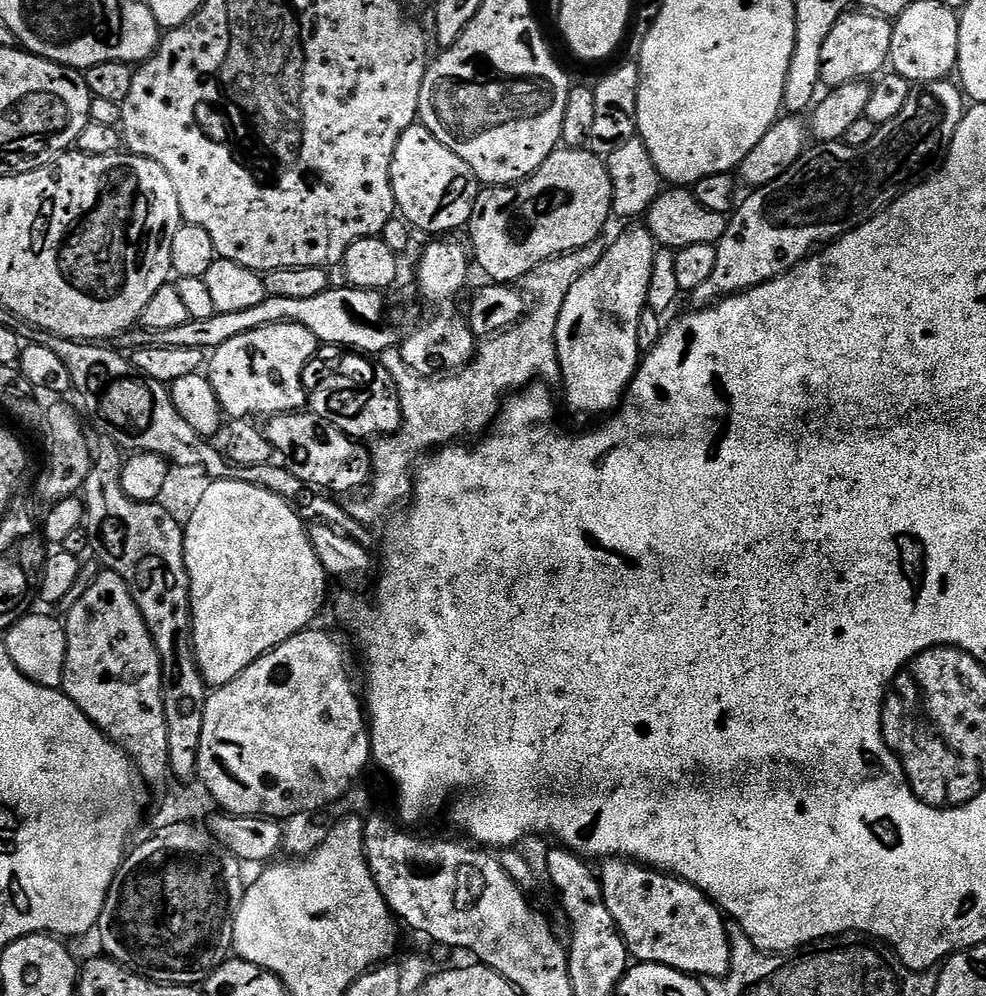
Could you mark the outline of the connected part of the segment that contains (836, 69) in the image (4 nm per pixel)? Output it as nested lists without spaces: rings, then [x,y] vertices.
[[[863,10],[845,12],[834,26],[834,30],[830,30],[830,38],[822,42],[821,85],[825,89],[837,88],[846,86],[846,82],[875,77],[888,64],[892,26],[891,19],[870,12]]]

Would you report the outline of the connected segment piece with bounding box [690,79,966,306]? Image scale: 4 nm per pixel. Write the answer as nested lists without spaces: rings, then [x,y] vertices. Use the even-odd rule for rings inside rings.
[[[947,79],[939,80],[938,82],[930,82],[929,84],[921,84],[913,87],[910,98],[906,98],[906,106],[902,106],[902,110],[898,113],[898,118],[879,125],[874,134],[874,138],[870,138],[870,142],[866,142],[866,146],[851,148],[842,142],[824,142],[816,146],[820,148],[809,147],[804,155],[801,156],[800,160],[794,162],[794,166],[790,166],[790,170],[786,170],[786,174],[782,174],[782,178],[778,178],[774,182],[770,182],[761,188],[749,191],[747,193],[748,197],[746,197],[741,204],[739,201],[738,207],[731,213],[726,234],[720,239],[719,244],[716,245],[716,249],[718,250],[718,266],[714,266],[713,272],[710,273],[710,279],[707,280],[704,285],[698,286],[698,290],[694,290],[690,294],[690,300],[696,303],[693,305],[711,306],[715,304],[717,300],[722,300],[726,296],[731,296],[738,292],[745,292],[748,288],[770,282],[774,278],[778,278],[782,273],[790,271],[791,268],[799,264],[801,260],[807,260],[810,253],[817,246],[827,246],[831,244],[833,240],[838,239],[840,236],[845,236],[850,230],[862,226],[867,220],[877,216],[884,208],[889,208],[902,193],[907,192],[910,188],[915,188],[916,185],[931,176],[932,173],[937,171],[940,165],[943,164],[944,159],[948,157],[948,151],[952,145],[954,134],[958,130],[958,122],[962,122],[965,111],[966,97],[959,83]]]

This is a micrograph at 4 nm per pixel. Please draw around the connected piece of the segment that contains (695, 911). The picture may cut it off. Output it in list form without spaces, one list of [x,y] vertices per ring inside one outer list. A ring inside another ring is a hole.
[[[609,858],[599,869],[600,885],[604,891],[606,910],[614,918],[616,929],[628,947],[628,955],[642,964],[661,964],[679,972],[686,972],[693,978],[723,978],[732,969],[732,945],[729,933],[724,933],[725,917],[719,908],[705,896],[702,890],[690,886],[685,880],[658,872],[634,860]]]

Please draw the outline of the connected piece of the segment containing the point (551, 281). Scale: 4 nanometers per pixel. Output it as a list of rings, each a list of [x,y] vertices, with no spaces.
[[[601,238],[590,242],[590,246],[582,246],[573,252],[556,256],[553,260],[542,262],[537,268],[530,270],[530,274],[526,274],[522,281],[523,295],[530,301],[530,307],[525,311],[522,319],[513,328],[507,328],[500,335],[485,339],[479,345],[476,355],[472,357],[472,363],[463,365],[457,376],[448,376],[449,374],[441,376],[415,375],[412,368],[406,366],[399,347],[396,346],[379,353],[379,367],[383,371],[389,372],[392,375],[392,381],[396,384],[398,398],[402,406],[402,418],[398,431],[390,436],[377,439],[373,443],[375,445],[372,448],[369,447],[369,462],[372,465],[369,487],[371,490],[367,495],[364,495],[366,494],[364,492],[358,492],[343,501],[344,509],[350,518],[354,518],[356,522],[362,522],[368,527],[378,528],[378,525],[385,520],[390,506],[402,501],[405,503],[411,497],[414,483],[411,476],[413,466],[429,449],[451,445],[459,441],[456,440],[459,436],[477,435],[476,437],[479,437],[481,434],[487,433],[502,407],[502,401],[509,394],[526,388],[536,381],[553,382],[552,380],[559,381],[561,379],[560,359],[556,349],[556,331],[558,330],[558,314],[562,314],[562,302],[566,302],[566,294],[570,294],[570,286],[574,286],[577,278],[586,274],[586,270],[598,266],[608,245],[609,241]]]

